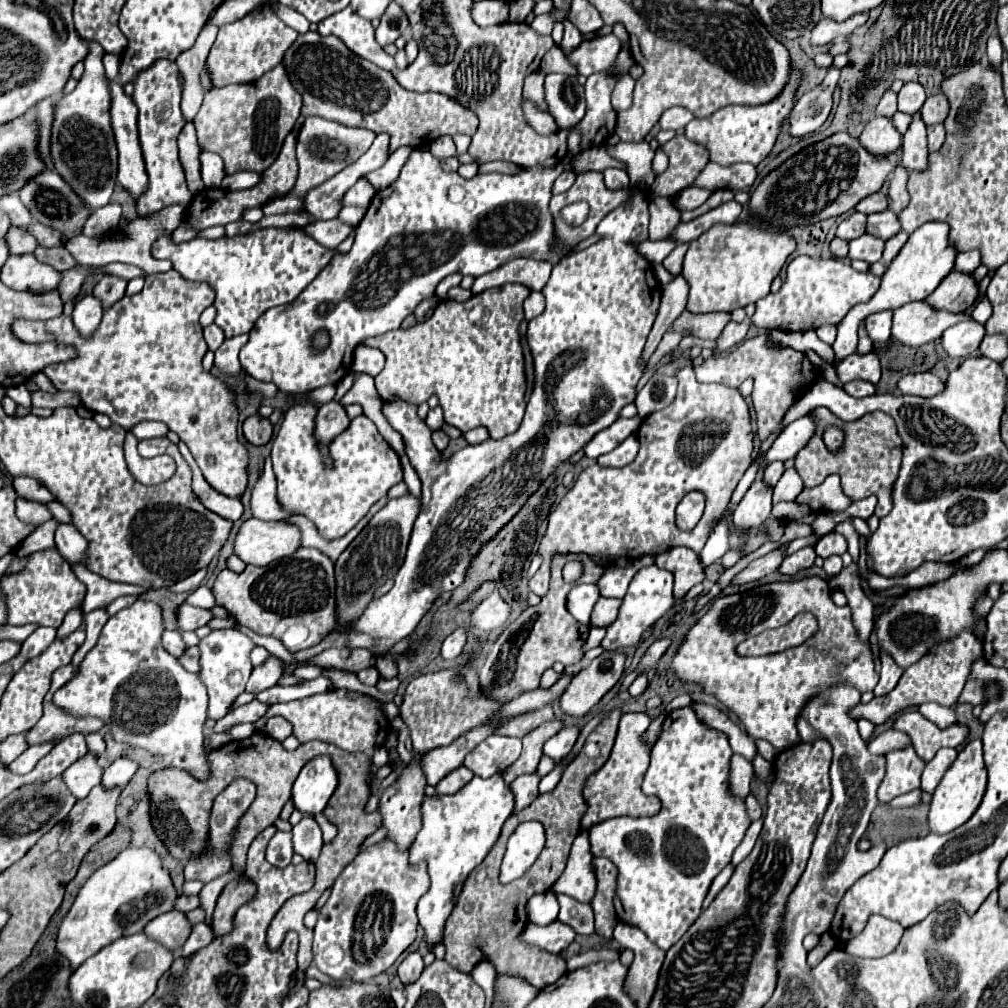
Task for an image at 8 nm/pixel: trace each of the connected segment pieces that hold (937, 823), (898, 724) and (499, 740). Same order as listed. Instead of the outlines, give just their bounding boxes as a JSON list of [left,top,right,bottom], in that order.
[[930,740,986,834],[894,710,968,762],[464,734,522,778]]

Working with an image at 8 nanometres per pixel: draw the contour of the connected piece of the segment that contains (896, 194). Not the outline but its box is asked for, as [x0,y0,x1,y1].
[890,166,910,212]

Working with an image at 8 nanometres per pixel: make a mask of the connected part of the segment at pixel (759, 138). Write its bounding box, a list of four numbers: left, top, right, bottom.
[686,64,804,166]

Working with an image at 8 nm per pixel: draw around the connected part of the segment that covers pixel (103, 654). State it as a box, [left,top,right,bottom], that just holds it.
[54,598,210,782]

